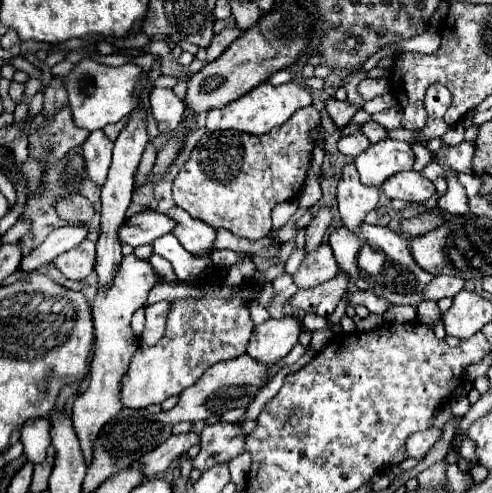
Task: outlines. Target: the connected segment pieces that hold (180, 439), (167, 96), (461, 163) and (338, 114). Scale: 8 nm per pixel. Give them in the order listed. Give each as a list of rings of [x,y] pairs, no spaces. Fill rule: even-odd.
[[[196,432],[170,436],[166,442],[156,446],[156,450],[144,454],[144,458],[140,460],[140,466],[144,466],[146,476],[156,476],[158,472],[164,472],[182,452],[188,452],[198,442],[200,442],[200,436]]]
[[[152,88],[150,106],[162,136],[178,128],[186,110],[184,102],[170,88]]]
[[[462,142],[458,146],[452,146],[452,148],[440,148],[436,152],[438,160],[446,162],[450,168],[454,168],[456,172],[464,172],[464,174],[472,174],[474,166],[472,166],[472,160],[474,160],[474,144],[472,142]]]
[[[328,98],[326,104],[324,104],[324,108],[326,108],[326,112],[332,118],[332,122],[334,122],[336,128],[344,128],[350,122],[350,118],[354,116],[354,112],[358,110],[350,102],[340,102],[336,98]]]

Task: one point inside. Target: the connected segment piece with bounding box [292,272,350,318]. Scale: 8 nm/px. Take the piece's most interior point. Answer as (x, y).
(322, 299)

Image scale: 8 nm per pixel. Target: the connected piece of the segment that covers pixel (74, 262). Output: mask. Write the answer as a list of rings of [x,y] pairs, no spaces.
[[[84,240],[76,248],[60,254],[58,258],[52,260],[60,272],[70,278],[70,280],[84,280],[92,270],[96,262],[96,242]]]

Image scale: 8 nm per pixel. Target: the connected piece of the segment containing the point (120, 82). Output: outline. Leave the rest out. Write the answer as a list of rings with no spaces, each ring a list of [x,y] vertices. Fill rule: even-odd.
[[[80,60],[66,80],[68,100],[76,126],[94,132],[102,130],[106,124],[114,124],[124,116],[130,116],[140,104],[140,100],[136,98],[136,88],[140,86],[142,76],[144,70],[132,62],[122,66],[104,66],[94,60]]]

